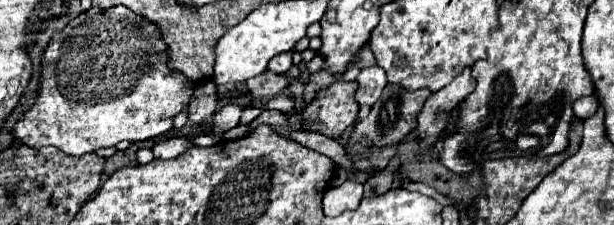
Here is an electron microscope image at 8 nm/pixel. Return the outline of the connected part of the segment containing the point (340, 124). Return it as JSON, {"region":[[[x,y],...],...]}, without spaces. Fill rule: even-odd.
{"region":[[[336,80],[322,88],[304,110],[304,130],[320,132],[330,138],[340,136],[358,116],[358,102],[354,98],[356,88],[358,82],[346,80]]]}

